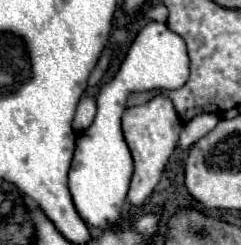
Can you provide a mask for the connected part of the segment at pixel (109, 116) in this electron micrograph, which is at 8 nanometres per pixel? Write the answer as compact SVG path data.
M150 21L140 29L130 45L118 73L100 87L96 97L98 113L94 123L76 139L74 159L68 171L68 189L80 219L92 229L112 227L121 217L130 180L133 159L120 131L120 117L126 109L126 99L132 91L178 89L188 79L188 53L180 35L172 33L166 23Z

